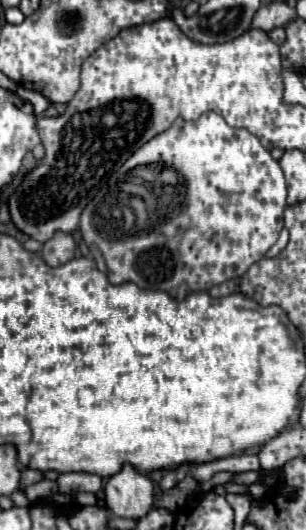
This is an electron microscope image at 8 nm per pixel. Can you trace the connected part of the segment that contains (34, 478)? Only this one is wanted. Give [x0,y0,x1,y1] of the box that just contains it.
[19,468,45,492]

